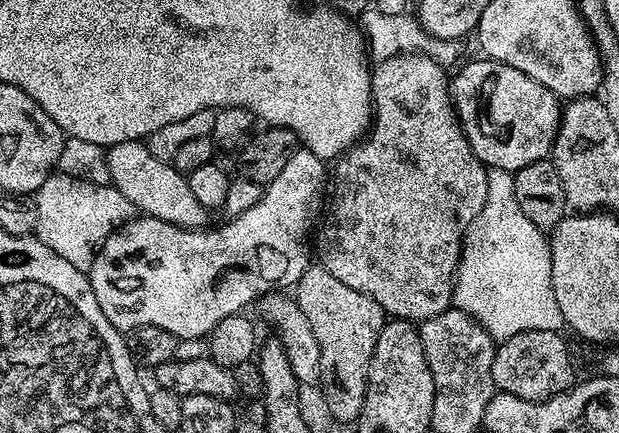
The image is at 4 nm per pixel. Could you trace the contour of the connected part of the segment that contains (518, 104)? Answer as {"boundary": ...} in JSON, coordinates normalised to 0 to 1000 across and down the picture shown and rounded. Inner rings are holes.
{"boundary":[[[792,136],[772,139],[761,141],[756,150],[743,148],[725,187],[729,233],[735,242],[735,261],[742,268],[748,309],[758,321],[764,358],[771,358],[775,376],[788,390],[814,390],[830,402],[842,386],[855,386],[855,376],[889,365],[903,300],[905,226],[898,224],[893,210],[887,210],[887,201],[874,201],[868,182],[855,182],[848,164],[835,164],[835,155],[822,155],[816,145]]]}

